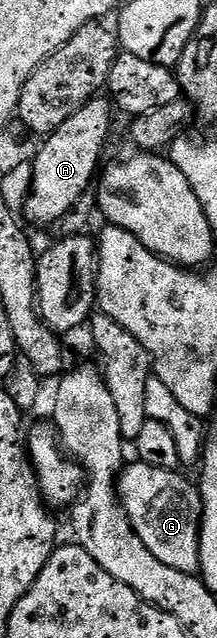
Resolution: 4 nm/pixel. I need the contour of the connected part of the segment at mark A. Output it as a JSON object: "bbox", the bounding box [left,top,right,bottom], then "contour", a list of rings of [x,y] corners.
{"bbox":[25,97,112,227],"contour":[[[106,97],[91,98],[80,110],[73,112],[73,116],[69,116],[61,128],[42,139],[43,147],[39,155],[33,158],[32,186],[25,209],[28,223],[31,221],[39,226],[54,227],[85,197],[90,186],[92,189],[100,169],[99,157],[111,134],[111,110],[112,103]]]}

